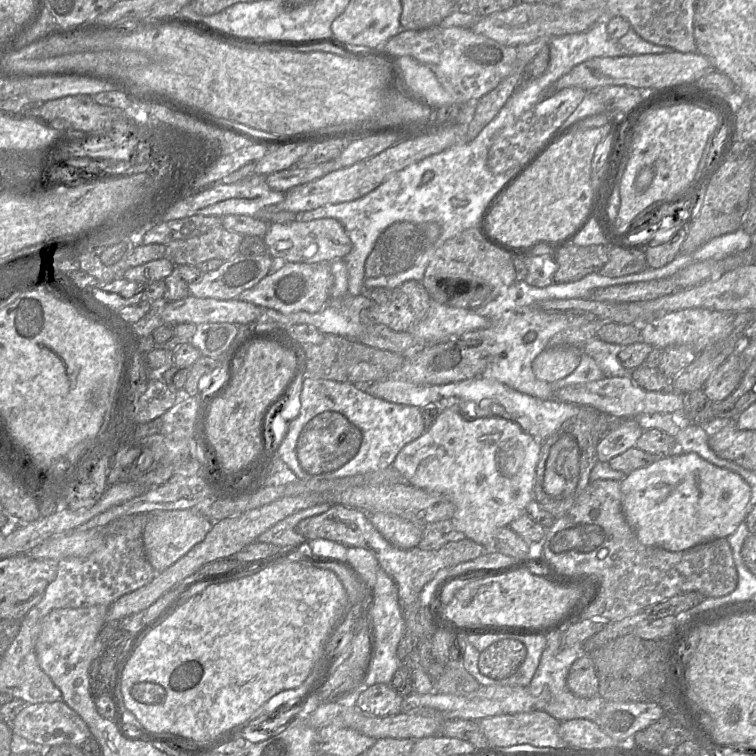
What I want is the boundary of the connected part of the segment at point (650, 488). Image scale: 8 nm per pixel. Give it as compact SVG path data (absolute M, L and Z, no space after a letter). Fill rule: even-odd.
M675 451L662 456L651 465L637 469L620 481L622 510L639 541L648 547L658 547L670 552L688 550L733 534L745 521L750 508L751 488L737 473L718 467L697 453Z

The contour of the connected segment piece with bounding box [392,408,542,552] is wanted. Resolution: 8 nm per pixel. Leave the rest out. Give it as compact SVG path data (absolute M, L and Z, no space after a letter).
M458 408L443 410L436 422L416 440L408 443L396 456L392 467L398 470L406 479L407 484L428 491L439 492L448 496L455 505L455 513L451 523L455 529L462 533L467 539L481 544L487 552L497 551L497 533L526 512L528 504L534 499L534 485L536 480L536 469L541 458L542 442L526 433L517 423L499 417L486 417L468 419Z

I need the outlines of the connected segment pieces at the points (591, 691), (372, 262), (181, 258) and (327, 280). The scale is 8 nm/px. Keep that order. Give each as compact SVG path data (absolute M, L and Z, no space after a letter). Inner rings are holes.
M589 655L573 662L567 676L567 687L580 698L591 698L598 694L598 677Z
M398 221L398 222L393 223L379 236L373 250L371 251L369 256L367 257L367 259L365 261L365 265L364 265L365 278L376 278L376 277L381 277L381 276L390 276L390 275L398 274L398 273L408 270L409 268L411 268L415 264L415 262L418 260L418 258L420 258L422 256L424 249L428 245L432 245L432 244L433 243L428 243L426 238L423 236L423 227L422 226L419 226L418 224L415 224L415 223L412 223L409 221Z
M223 227L166 245L165 258L174 265L198 266L210 259L228 260L239 252L243 236Z
M277 263L268 275L252 288L243 291L237 298L263 308L277 310L283 314L298 311L319 312L329 302L332 286L330 263Z

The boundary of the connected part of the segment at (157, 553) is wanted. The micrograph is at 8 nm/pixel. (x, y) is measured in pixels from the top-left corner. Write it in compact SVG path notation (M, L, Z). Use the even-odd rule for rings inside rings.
M199 509L167 510L138 514L150 514L143 530L142 541L146 558L157 574L172 566L196 544L203 541L207 533L213 527L213 523L203 516Z

